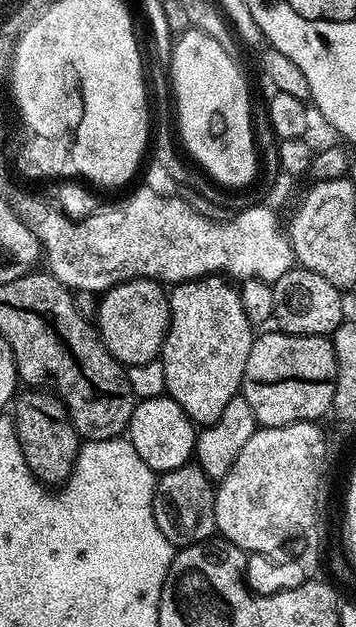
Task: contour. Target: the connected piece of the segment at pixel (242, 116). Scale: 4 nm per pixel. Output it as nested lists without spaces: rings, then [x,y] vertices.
[[[188,28],[175,39],[172,48],[172,90],[176,93],[176,118],[180,121],[180,138],[184,146],[200,161],[204,174],[221,187],[244,186],[258,174],[258,149],[254,137],[253,99],[248,99],[248,82],[233,55],[202,30]]]

